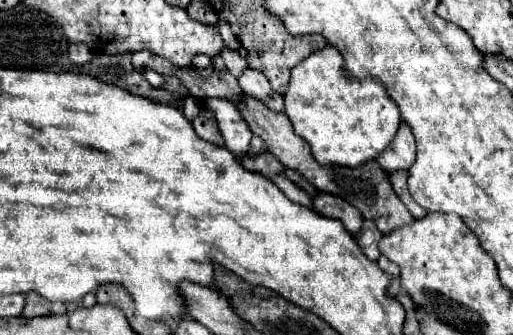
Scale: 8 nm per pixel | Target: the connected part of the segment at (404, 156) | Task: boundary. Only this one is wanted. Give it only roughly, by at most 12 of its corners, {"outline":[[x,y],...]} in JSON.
{"outline":[[402,122],[376,160],[386,172],[408,170],[416,158],[414,134]]}

